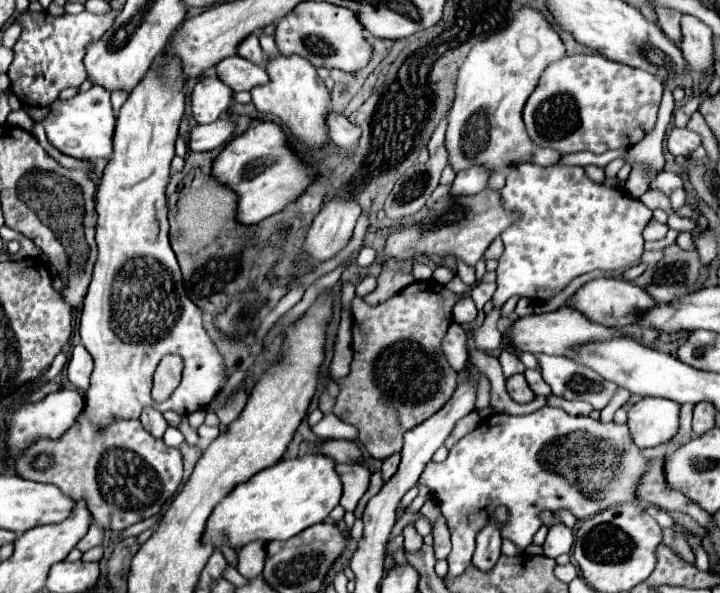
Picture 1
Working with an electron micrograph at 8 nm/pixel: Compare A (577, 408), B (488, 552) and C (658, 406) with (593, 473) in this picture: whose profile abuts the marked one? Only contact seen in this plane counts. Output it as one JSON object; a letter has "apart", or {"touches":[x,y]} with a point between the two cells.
{"A":{"touches":[566,411]},"B":{"touches":[475,538]},"C":{"touches":[631,437]}}

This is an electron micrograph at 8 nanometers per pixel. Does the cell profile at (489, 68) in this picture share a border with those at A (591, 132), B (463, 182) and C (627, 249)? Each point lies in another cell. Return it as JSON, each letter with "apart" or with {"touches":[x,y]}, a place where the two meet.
{"A":{"touches":[523,112]},"B":{"touches":[474,164]},"C":{"touches":[533,163]}}

